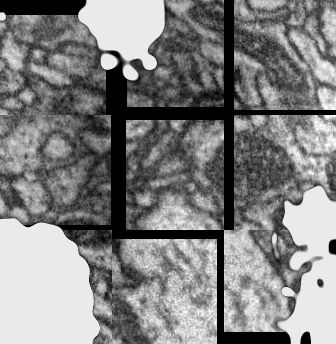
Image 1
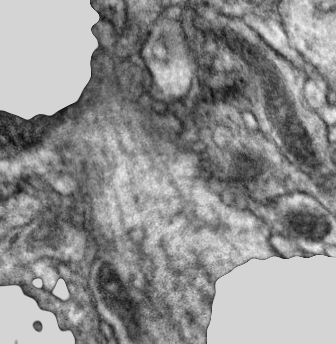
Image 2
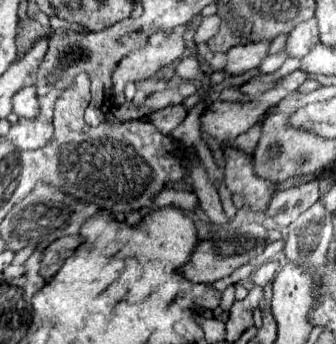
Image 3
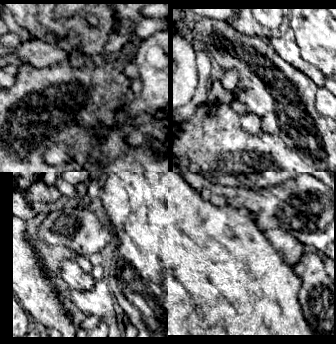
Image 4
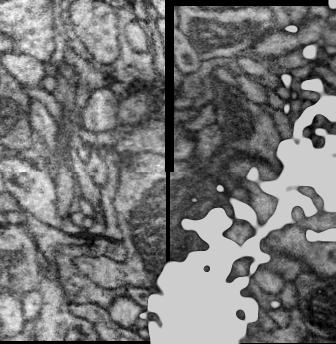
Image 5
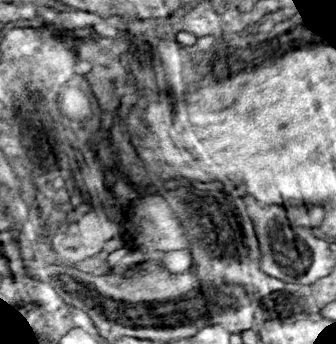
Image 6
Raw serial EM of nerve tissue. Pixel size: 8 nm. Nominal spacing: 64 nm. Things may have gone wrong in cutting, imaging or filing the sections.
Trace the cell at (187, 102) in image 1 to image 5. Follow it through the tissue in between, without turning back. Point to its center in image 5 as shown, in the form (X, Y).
(96, 168)

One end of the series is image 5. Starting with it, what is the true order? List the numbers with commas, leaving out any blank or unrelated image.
5, 3, 1, 6, 4, 2

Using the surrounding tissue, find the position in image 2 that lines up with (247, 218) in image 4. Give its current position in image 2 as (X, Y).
(256, 224)

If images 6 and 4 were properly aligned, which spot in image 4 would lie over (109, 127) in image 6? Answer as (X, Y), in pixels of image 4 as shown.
(95, 166)

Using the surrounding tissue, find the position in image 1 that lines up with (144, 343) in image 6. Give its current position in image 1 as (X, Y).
(301, 47)

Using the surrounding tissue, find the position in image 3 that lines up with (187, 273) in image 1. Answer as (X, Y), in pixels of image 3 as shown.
(143, 259)

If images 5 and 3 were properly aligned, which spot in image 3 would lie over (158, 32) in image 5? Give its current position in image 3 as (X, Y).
(304, 189)

